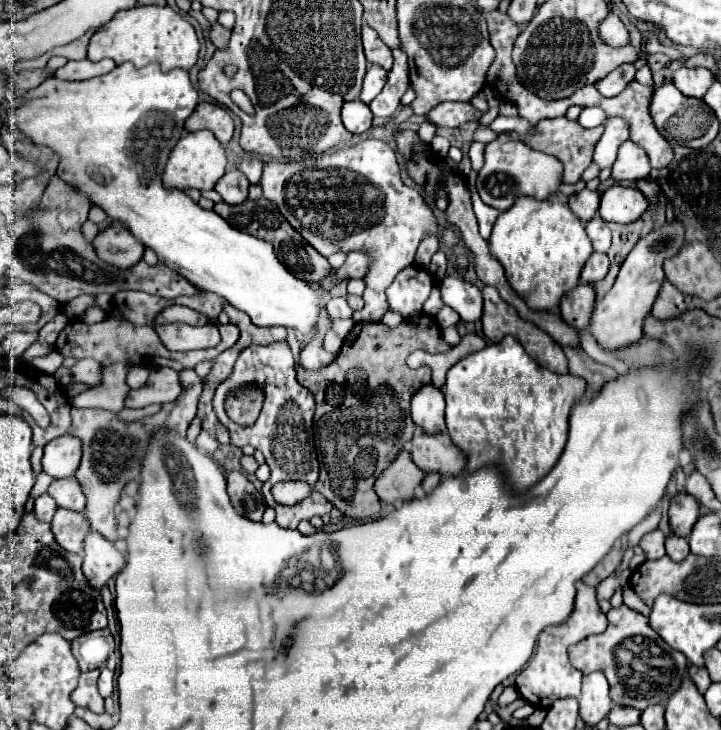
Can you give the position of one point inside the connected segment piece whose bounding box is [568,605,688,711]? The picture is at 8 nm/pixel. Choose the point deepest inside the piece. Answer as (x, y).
(655, 670)

